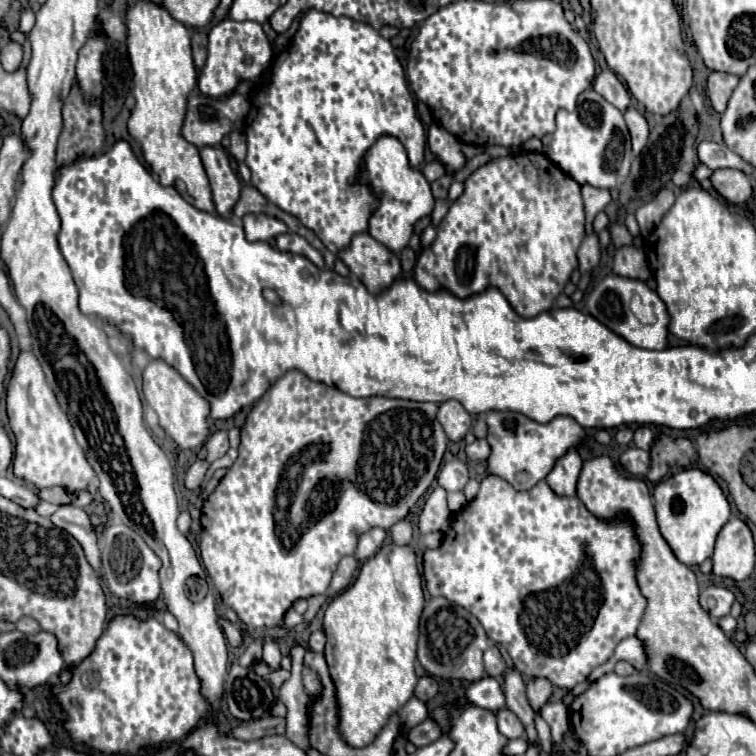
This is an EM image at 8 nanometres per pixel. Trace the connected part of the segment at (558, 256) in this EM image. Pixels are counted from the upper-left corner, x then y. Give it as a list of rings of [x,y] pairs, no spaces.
[[[519,152],[519,154],[509,154],[509,156],[493,158],[491,162],[479,166],[465,180],[463,194],[449,206],[449,212],[445,214],[445,218],[437,226],[437,238],[435,238],[435,242],[419,254],[417,266],[415,266],[415,280],[427,292],[435,292],[439,288],[445,288],[445,290],[453,292],[459,298],[469,298],[469,296],[473,296],[477,292],[483,292],[489,286],[497,286],[501,290],[501,294],[507,298],[507,302],[511,304],[511,308],[521,318],[533,318],[533,316],[541,314],[541,312],[545,312],[545,310],[551,310],[553,304],[555,304],[555,298],[563,292],[563,288],[565,288],[571,272],[577,268],[577,250],[579,250],[579,244],[581,244],[583,236],[585,236],[585,206],[583,206],[583,198],[581,198],[581,184],[577,184],[569,174],[565,174],[559,166],[555,166],[541,152]]]

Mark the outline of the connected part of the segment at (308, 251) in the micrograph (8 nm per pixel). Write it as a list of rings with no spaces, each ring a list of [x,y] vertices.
[[[281,234],[275,238],[277,242],[277,248],[283,250],[283,252],[293,252],[293,254],[301,254],[305,258],[309,258],[317,268],[323,268],[325,262],[323,262],[323,256],[299,234]]]

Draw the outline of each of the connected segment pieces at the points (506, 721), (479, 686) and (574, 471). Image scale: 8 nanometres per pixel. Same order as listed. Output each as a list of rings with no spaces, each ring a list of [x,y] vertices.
[[[509,708],[497,712],[497,724],[499,724],[499,732],[509,740],[523,736],[523,724]]]
[[[485,676],[477,682],[473,682],[469,686],[469,692],[467,692],[467,700],[475,706],[481,706],[481,708],[487,708],[487,710],[499,710],[505,706],[505,694],[503,694],[503,688],[501,684],[491,678],[491,676]]]
[[[571,448],[561,460],[557,460],[553,470],[545,478],[549,488],[557,496],[575,496],[575,486],[577,486],[577,478],[581,472],[581,464],[583,462],[581,462],[577,450]]]

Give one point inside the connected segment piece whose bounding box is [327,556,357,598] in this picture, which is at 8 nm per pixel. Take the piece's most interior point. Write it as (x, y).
(347, 566)

